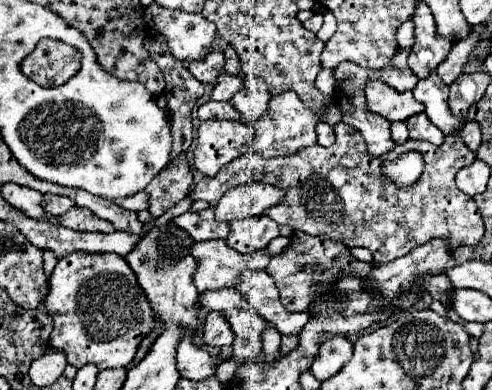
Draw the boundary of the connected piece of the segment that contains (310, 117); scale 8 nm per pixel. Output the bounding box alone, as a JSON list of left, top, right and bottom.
[251,92,319,156]

